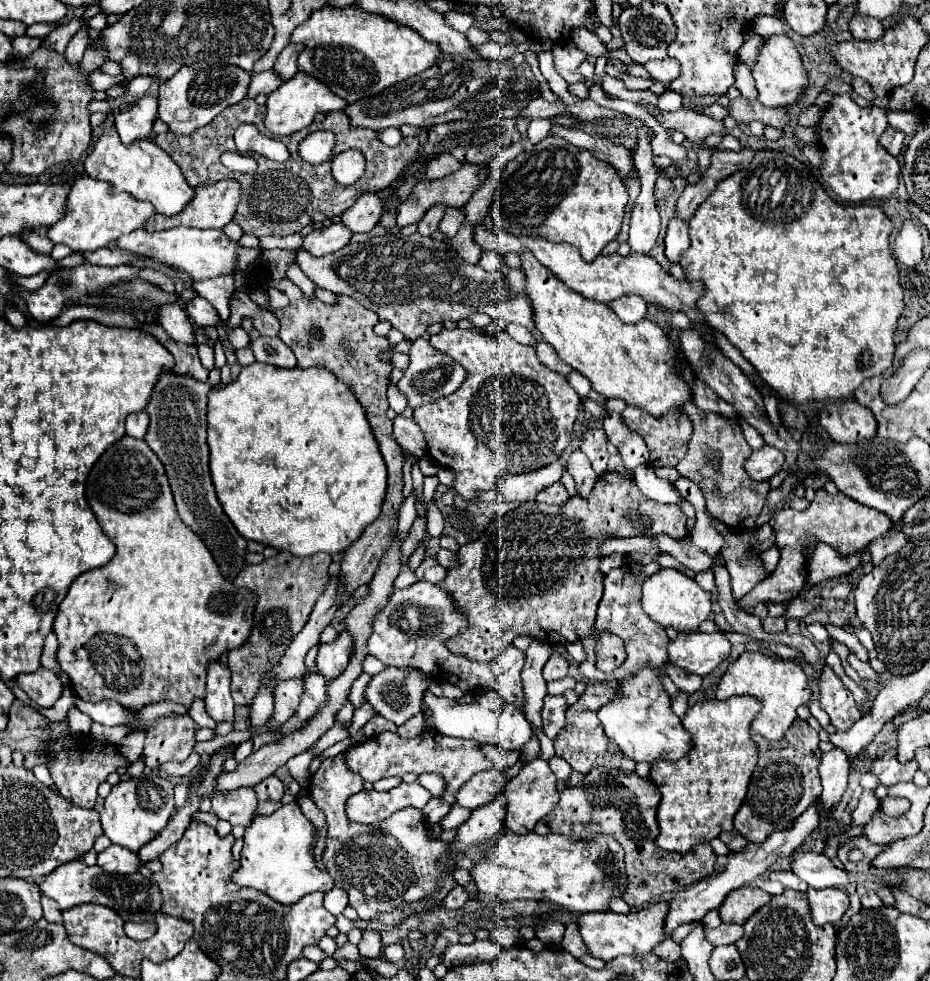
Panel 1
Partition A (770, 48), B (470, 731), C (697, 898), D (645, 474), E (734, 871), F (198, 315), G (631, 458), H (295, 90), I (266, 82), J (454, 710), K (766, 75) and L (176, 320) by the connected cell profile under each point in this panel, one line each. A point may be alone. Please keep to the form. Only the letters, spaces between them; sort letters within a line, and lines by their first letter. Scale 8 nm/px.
A K
B J
C E
D
F
G
H
I
L

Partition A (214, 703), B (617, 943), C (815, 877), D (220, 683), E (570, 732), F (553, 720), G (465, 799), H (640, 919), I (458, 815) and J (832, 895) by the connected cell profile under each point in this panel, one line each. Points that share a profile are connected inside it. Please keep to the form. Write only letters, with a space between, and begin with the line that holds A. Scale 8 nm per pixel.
A D
B H
C
E
F
G
I
J

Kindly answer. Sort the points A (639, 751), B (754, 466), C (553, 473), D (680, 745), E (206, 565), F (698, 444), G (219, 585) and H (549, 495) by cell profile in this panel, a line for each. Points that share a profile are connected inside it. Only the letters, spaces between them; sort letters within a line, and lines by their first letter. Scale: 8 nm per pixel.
A D
B
C
E G
F
H

